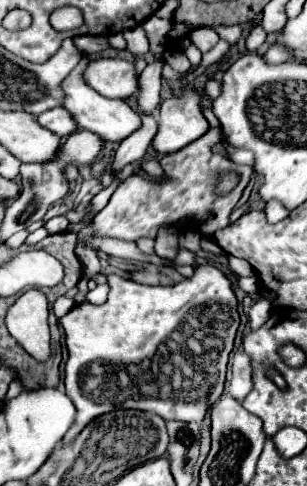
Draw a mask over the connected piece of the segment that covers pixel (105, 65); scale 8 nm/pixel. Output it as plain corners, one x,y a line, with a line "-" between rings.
94,58
84,70
84,80
106,98
128,98
138,92
134,64
120,58

